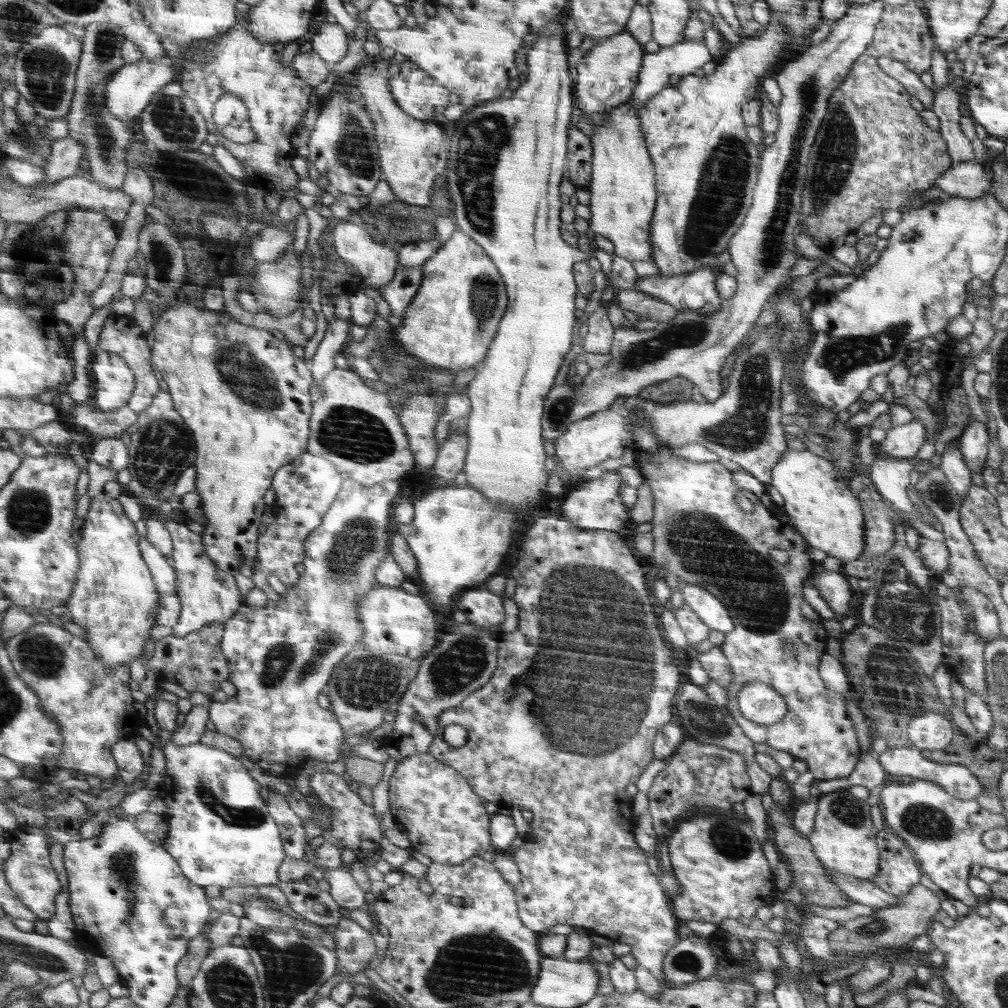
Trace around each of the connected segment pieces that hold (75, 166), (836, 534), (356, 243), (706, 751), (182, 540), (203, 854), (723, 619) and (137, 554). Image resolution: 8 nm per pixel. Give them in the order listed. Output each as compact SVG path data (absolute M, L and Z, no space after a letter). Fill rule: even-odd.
M67 133L52 144L52 154L47 158L46 166L44 166L48 176L44 182L38 182L36 185L52 185L79 174L80 162L84 160L84 152L86 152L82 146L84 143L80 143Z
M788 449L772 468L770 485L782 495L784 506L781 510L786 512L789 522L792 522L795 530L800 532L809 545L840 559L843 564L853 562L862 556L864 552L862 505L858 497L851 492L850 483L835 470L831 462L816 456L808 449L804 451Z
M343 220L336 225L334 227L333 242L337 255L342 257L346 264L354 266L358 273L362 275L362 286L371 286L380 292L380 287L384 287L392 281L399 260L397 250L374 242L372 236L358 224Z
M686 737L648 789L648 811L654 830L664 838L687 816L726 811L736 802L743 802L748 797L750 783L744 761L737 752Z
M168 519L166 525L175 543L171 561L175 564L179 575L176 597L183 605L181 621L173 627L173 634L185 637L216 621L227 623L245 604L245 599L242 601L240 597L240 588L234 578L235 573L226 572L214 564L210 555L206 553L205 541L201 534L192 532L186 524L174 520Z
M173 738L167 744L163 744L163 749L167 768L161 790L168 807L166 815L169 817L171 831L162 845L180 862L184 874L206 888L212 885L228 888L278 883L278 868L286 858L282 837L278 834L278 826L264 806L264 800L260 796L260 783L248 774L248 768L240 757L202 743L179 746Z
M684 586L684 603L712 630L731 631L734 622L728 614L728 610L706 590L698 586Z
M108 494L92 498L92 506L85 518L85 528L82 530L83 538L78 545L82 568L76 584L75 596L68 602L69 612L73 621L88 632L88 641L96 649L98 655L104 657L104 665L131 664L136 658L144 654L144 644L152 639L150 632L154 624L158 624L159 604L162 598L158 593L158 584L141 547L140 532L136 530L135 522L131 520L119 499L114 499Z

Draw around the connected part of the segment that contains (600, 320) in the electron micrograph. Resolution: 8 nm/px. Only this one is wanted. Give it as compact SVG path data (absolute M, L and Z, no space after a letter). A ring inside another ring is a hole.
M604 306L598 307L584 324L581 346L585 352L610 353L611 347L614 346L615 328L608 319Z

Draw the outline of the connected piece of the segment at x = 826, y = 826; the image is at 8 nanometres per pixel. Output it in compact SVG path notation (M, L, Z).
M840 789L823 794L816 804L812 833L808 835L818 860L832 872L869 880L880 872L880 860L876 848L874 823L870 820L870 806L866 799L854 798L850 789Z

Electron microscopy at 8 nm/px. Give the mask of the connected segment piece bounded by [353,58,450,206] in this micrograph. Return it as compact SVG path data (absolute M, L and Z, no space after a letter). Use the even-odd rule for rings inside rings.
M373 58L363 60L353 72L356 76L355 85L362 93L358 102L368 111L375 129L382 178L398 200L416 206L426 206L436 176L444 173L450 159L444 132L436 126L436 122L415 120L403 112L396 104L391 85L386 84L384 74L373 68L375 60Z

